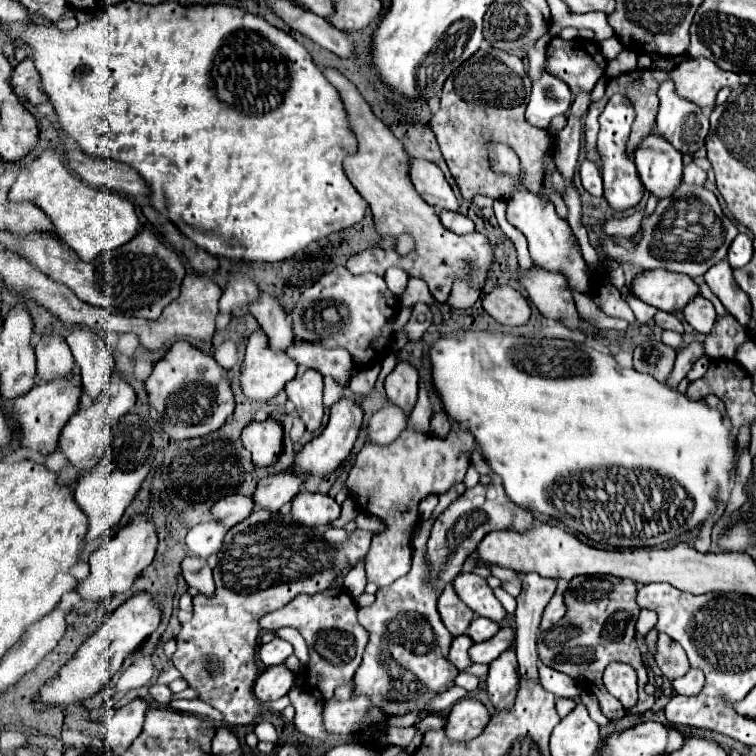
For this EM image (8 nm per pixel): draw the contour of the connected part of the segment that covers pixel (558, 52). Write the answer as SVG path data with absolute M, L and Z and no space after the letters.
M558 36L552 38L546 50L546 64L554 76L566 80L572 94L592 90L606 70L606 58L598 44L584 38L570 42Z

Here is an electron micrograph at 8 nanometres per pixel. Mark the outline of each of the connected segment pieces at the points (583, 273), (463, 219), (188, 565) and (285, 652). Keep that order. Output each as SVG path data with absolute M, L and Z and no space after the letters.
M518 188L512 196L512 200L508 200L508 214L506 216L508 216L508 222L512 226L516 226L526 236L528 246L530 246L530 256L532 256L534 264L538 264L544 270L564 274L564 278L568 280L572 290L590 294L590 290L592 290L590 270L588 270L580 250L576 250L576 244L572 242L574 234L572 234L568 222L558 218L552 204L544 206L538 194L528 192L526 188Z
M442 210L442 212L440 212L440 220L442 220L442 224L444 224L448 230L452 230L452 232L456 232L456 234L470 234L470 232L474 232L474 222L472 222L468 216L460 214L460 212Z
M187 557L182 562L182 576L188 582L188 586L198 588L200 594L212 596L214 592L214 580L212 580L212 568L202 558Z
M276 636L272 642L260 646L258 658L260 658L260 662L262 662L264 666L276 666L276 664L282 664L292 652L294 652L294 650L292 650L292 644Z

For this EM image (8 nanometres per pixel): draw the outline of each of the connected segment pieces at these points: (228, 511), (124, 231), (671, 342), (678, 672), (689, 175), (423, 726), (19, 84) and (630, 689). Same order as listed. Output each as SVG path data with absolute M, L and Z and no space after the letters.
M226 496L226 498L216 500L216 504L212 504L212 516L226 530L230 530L232 526L236 526L244 518L248 518L252 508L254 508L254 504L252 504L252 498L248 498L248 496Z
M52 148L44 150L30 166L26 166L8 192L10 202L32 202L36 204L54 224L56 236L66 242L84 262L94 260L98 254L116 250L138 232L138 216L130 200L84 184L68 172L64 160Z
M666 330L666 332L662 332L662 342L664 344L668 344L668 346L672 346L674 350L680 350L682 348L682 334L678 334L678 332L670 332L670 330Z
M658 634L654 660L668 680L676 680L690 670L684 648L678 642L674 642L668 634Z
M694 162L684 166L684 182L686 184L696 184L696 186L704 186L706 182L706 172L702 168L698 168Z
M428 714L428 716L424 716L422 720L420 720L420 724L418 724L418 730L424 734L424 732L428 732L428 730L442 730L444 728L444 718L440 718L440 716L436 716L436 714Z
M30 58L22 60L14 68L10 82L12 82L14 92L22 94L30 104L36 106L36 104L48 102L46 96L44 96L44 92L42 92L42 88L40 88L40 74L36 72L36 68L34 68L34 64L32 64Z
M612 662L604 670L604 686L606 690L622 702L624 708L630 708L638 702L638 692L636 692L636 670L630 664L622 662Z

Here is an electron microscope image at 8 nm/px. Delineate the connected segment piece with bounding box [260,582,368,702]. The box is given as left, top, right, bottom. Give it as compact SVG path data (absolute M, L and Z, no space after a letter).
M336 582L324 592L300 594L292 602L288 602L284 608L274 610L260 618L260 628L268 632L274 632L282 626L292 626L304 636L308 644L308 654L310 654L310 660L306 666L308 694L312 694L318 700L326 702L338 686L348 684L362 662L362 652L368 642L368 632L358 624L356 610L358 606L348 594L348 590Z

